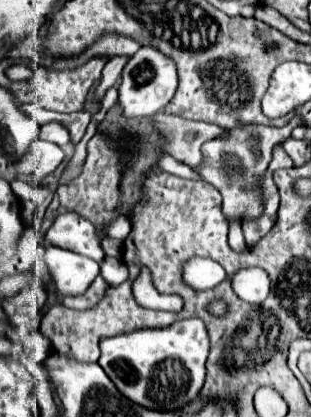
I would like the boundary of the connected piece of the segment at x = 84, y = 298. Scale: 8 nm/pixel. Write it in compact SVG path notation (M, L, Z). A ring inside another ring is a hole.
M98 275L92 285L88 287L88 291L80 297L72 297L72 299L64 299L62 303L70 309L76 309L76 311L86 311L86 309L94 309L104 297L106 297L106 291L108 291L108 283Z

